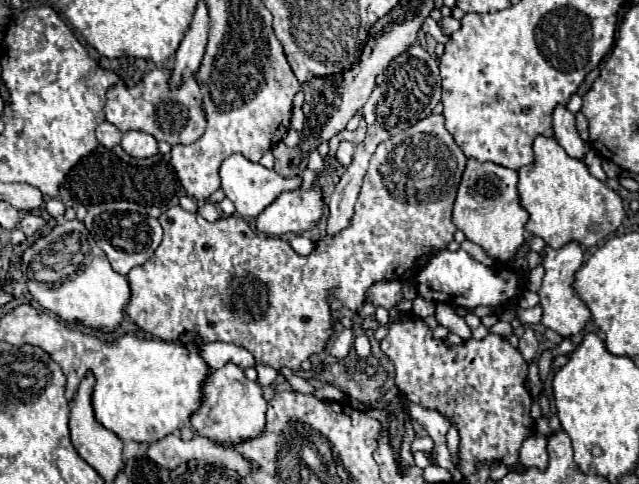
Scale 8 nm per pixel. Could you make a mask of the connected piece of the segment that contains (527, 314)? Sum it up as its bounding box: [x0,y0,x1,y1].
[516,305,542,325]

